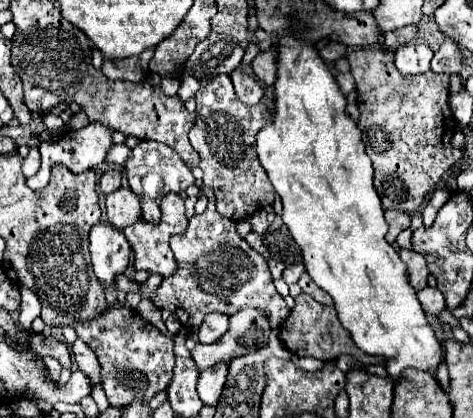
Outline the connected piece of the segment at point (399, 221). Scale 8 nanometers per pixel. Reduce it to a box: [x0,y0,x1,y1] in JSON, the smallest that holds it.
[386,210,410,244]

